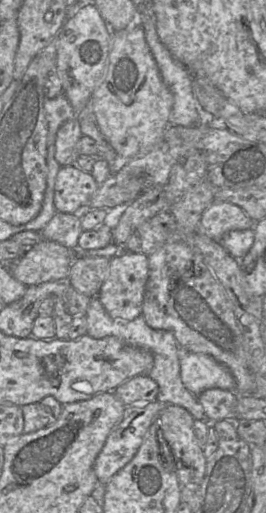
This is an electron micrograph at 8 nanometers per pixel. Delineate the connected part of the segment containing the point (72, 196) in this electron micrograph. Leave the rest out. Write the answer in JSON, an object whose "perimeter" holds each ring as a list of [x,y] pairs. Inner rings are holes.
{"perimeter":[[[72,165],[61,166],[54,186],[53,202],[57,212],[74,214],[90,201],[98,187],[91,173]]]}

